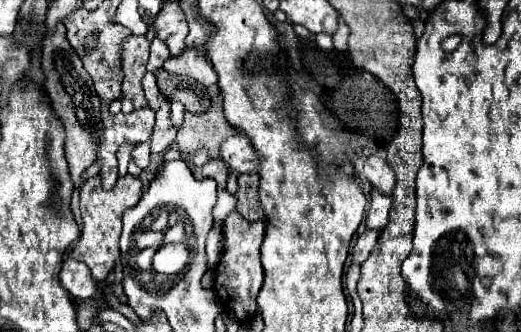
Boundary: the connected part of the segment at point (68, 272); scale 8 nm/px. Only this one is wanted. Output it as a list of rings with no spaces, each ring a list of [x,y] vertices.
[[[77,260],[63,262],[61,284],[77,300],[89,300],[99,290],[99,282],[93,278],[91,270],[87,270],[87,266]]]

